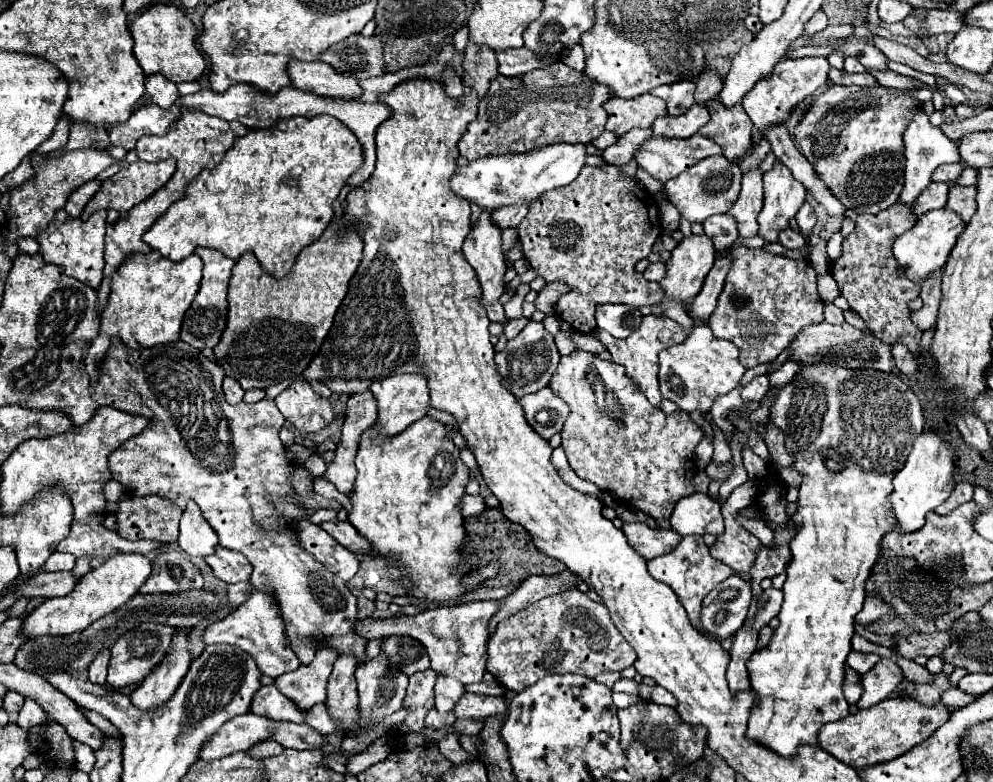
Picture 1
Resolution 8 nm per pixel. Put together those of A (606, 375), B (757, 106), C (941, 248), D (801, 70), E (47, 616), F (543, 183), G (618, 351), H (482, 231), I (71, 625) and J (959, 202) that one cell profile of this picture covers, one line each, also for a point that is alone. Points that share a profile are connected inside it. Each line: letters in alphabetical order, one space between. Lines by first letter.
A
B D
C
E I
F
G
H
J

